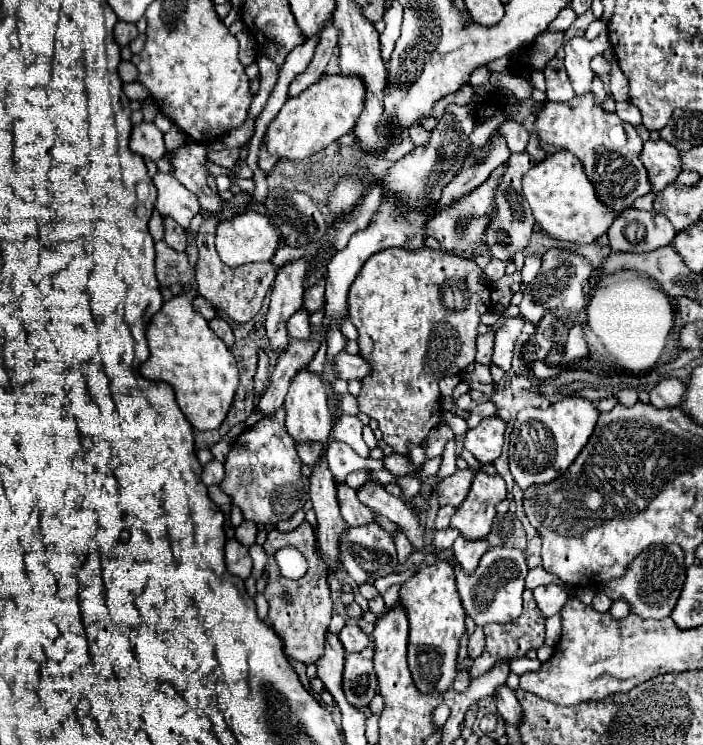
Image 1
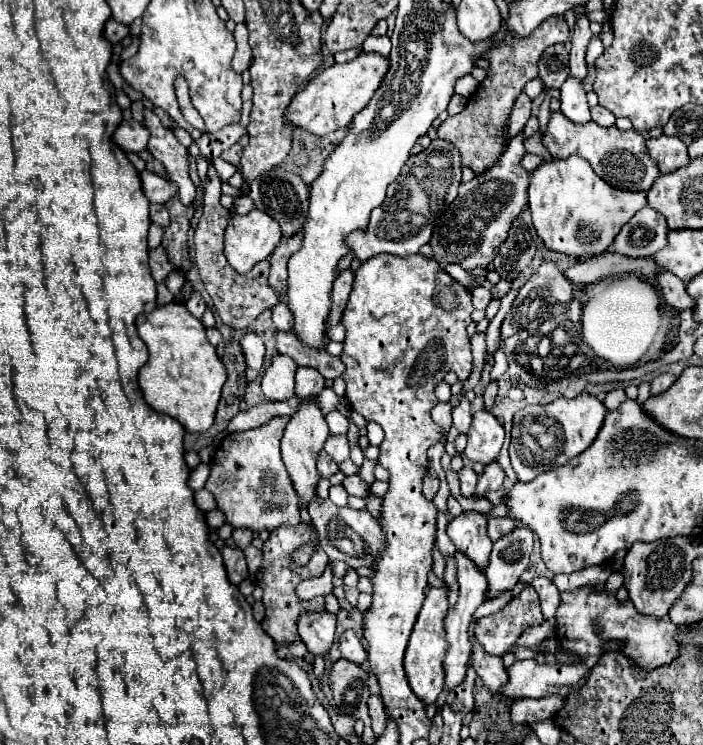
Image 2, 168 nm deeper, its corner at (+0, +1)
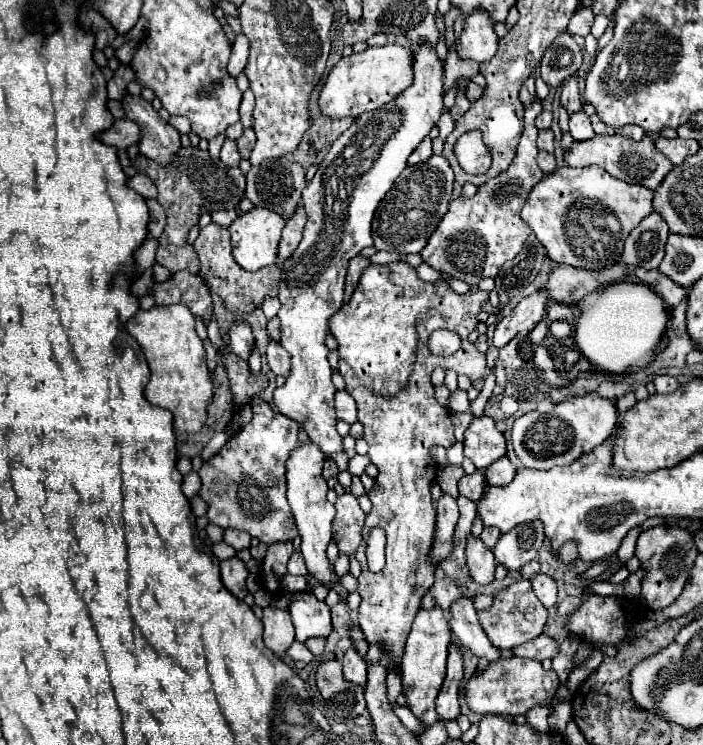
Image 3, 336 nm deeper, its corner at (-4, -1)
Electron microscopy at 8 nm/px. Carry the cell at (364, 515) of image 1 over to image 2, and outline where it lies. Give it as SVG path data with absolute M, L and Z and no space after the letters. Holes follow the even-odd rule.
M331 486L331 490L329 490L329 500L331 500L333 504L337 504L337 506L347 506L347 498L349 498L349 494L347 494L347 490L345 490L343 486Z

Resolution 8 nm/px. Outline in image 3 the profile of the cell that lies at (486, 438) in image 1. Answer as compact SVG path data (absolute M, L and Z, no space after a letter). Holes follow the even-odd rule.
M487 416L475 418L465 430L465 456L479 468L487 468L495 460L505 456L505 438L495 428L495 422Z

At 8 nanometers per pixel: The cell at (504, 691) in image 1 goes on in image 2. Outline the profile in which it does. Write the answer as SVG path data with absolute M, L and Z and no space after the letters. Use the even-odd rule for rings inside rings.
M479 644L473 646L471 660L473 660L473 668L475 668L477 676L483 680L483 686L491 694L501 694L501 688L509 680L505 668L503 668L503 660L499 656L489 656L489 654L481 652Z

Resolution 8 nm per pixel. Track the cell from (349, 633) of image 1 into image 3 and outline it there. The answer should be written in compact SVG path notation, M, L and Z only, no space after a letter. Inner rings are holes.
M349 648L343 656L343 676L345 676L345 680L349 680L357 686L365 686L365 682L367 682L365 662L363 662L363 658L359 658L355 648Z

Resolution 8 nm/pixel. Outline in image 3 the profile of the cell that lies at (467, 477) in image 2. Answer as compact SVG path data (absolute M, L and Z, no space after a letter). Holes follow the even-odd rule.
M475 470L475 472L469 474L469 476L465 474L465 476L459 480L459 494L467 496L467 498L473 500L473 502L477 502L477 500L481 498L483 490L485 490L485 476L483 476L479 470Z

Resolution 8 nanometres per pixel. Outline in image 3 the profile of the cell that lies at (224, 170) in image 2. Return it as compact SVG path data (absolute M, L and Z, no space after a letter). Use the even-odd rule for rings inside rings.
M225 138L223 146L221 146L221 160L223 160L227 166L239 166L241 156L239 156L239 150L237 150L235 140Z

